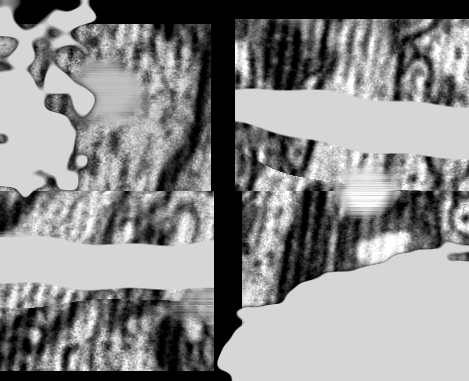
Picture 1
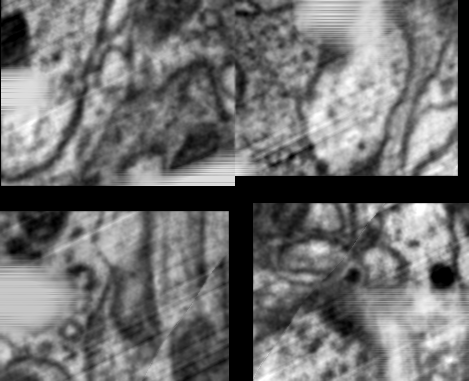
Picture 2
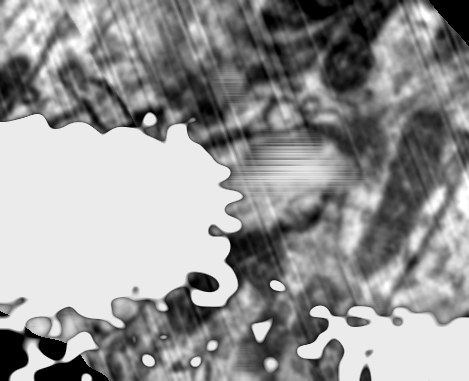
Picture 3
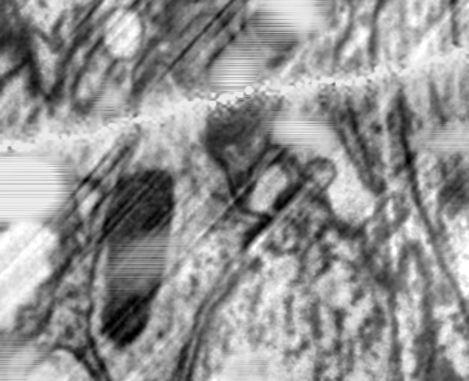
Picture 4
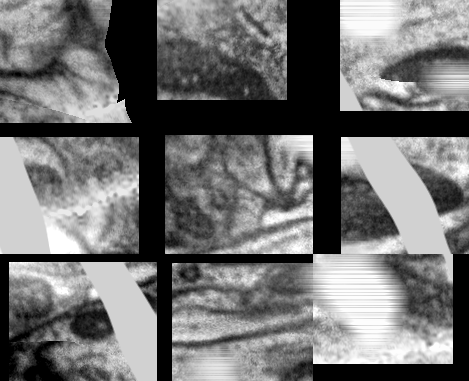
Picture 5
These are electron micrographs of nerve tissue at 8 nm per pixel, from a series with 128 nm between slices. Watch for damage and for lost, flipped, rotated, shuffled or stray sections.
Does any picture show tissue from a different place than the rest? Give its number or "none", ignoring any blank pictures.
none

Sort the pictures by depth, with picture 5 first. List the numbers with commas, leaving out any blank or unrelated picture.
5, 3, 2, 4, 1

